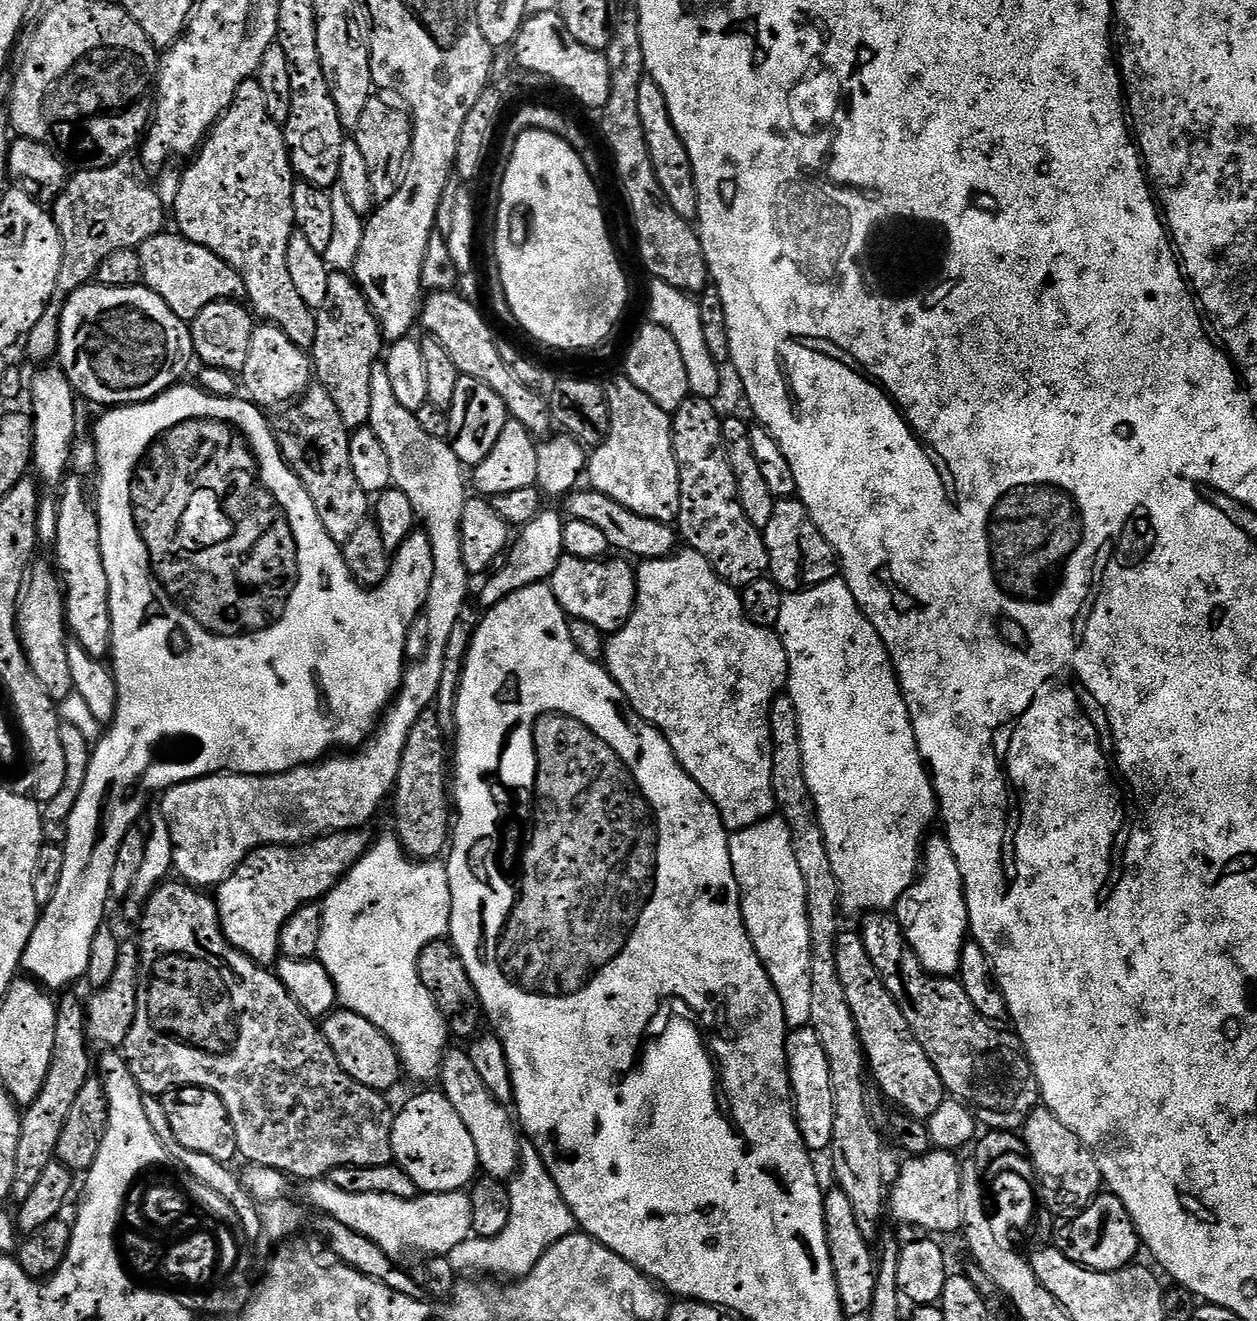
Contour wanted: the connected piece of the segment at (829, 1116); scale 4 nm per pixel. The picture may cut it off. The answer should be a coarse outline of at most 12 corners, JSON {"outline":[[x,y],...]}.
{"outline":[[809,1026],[789,1031],[796,1121],[813,1154],[834,1138],[830,1062]]}

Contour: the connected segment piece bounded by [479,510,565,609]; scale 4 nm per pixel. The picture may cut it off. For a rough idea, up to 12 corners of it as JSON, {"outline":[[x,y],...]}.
{"outline":[[541,510],[480,592],[493,608],[551,581],[565,555],[565,517]]}

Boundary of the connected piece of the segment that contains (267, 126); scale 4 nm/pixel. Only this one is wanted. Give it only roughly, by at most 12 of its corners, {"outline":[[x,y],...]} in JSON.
{"outline":[[259,79],[176,188],[175,231],[311,349],[290,266],[297,181]]}

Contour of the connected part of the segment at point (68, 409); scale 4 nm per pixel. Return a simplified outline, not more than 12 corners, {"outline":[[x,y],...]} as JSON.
{"outline":[[59,366],[30,376],[32,463],[45,489],[69,475],[78,393]]}

